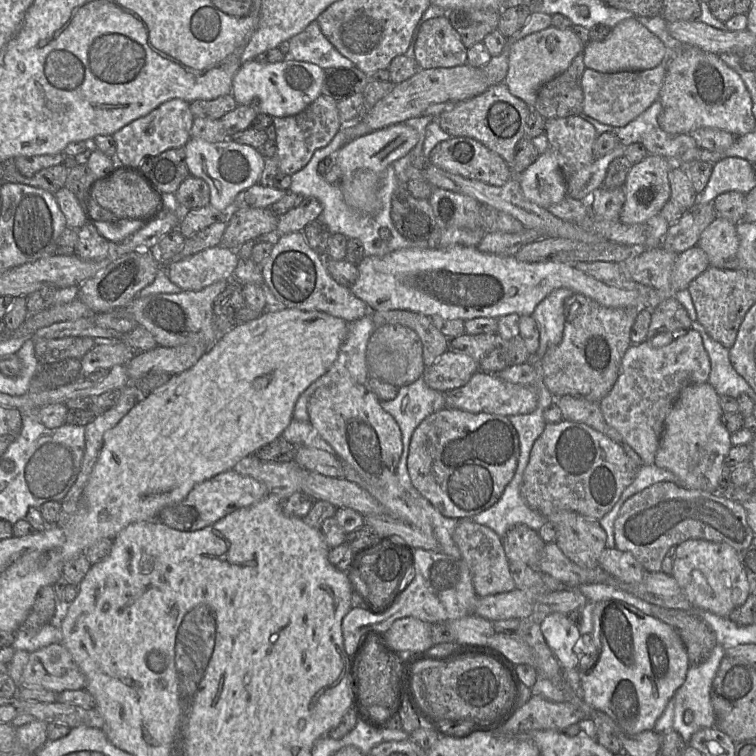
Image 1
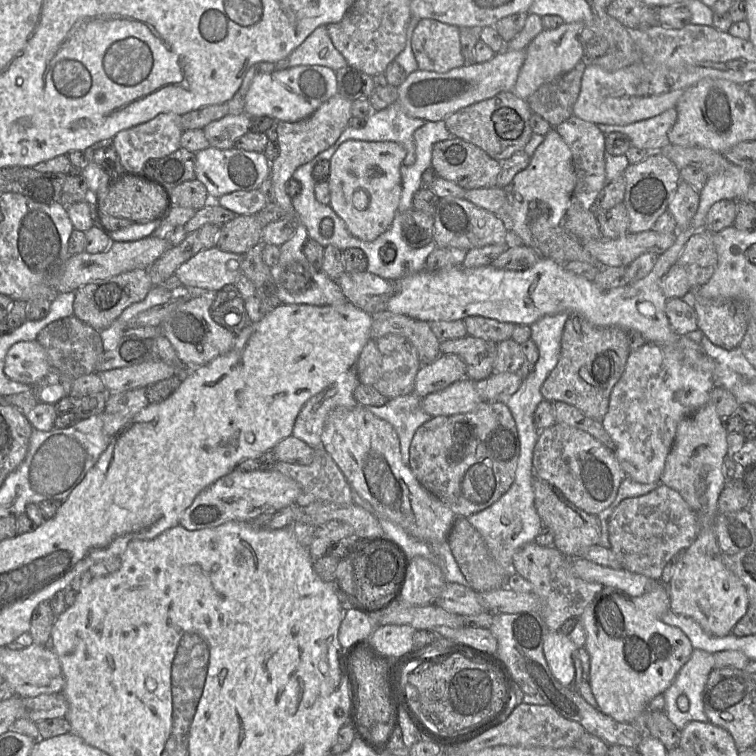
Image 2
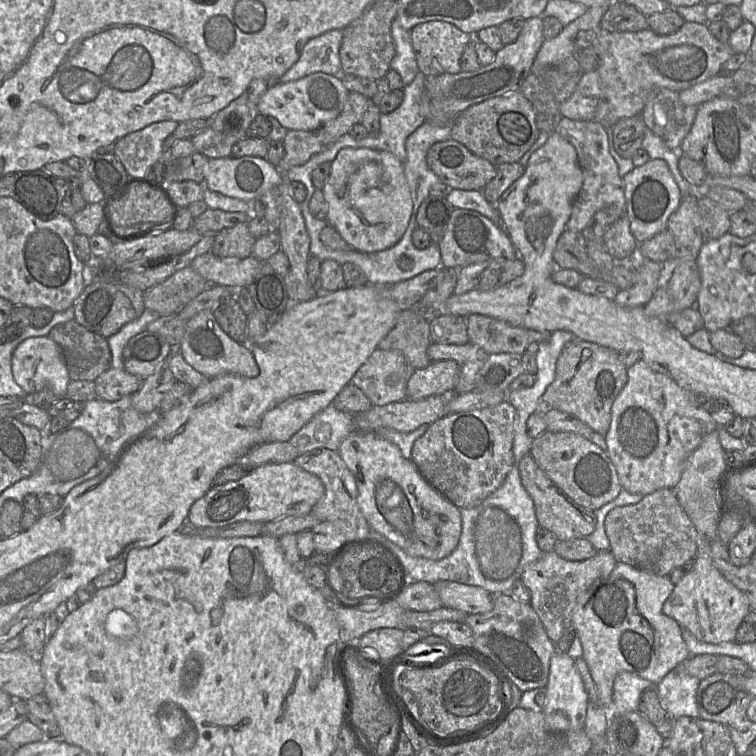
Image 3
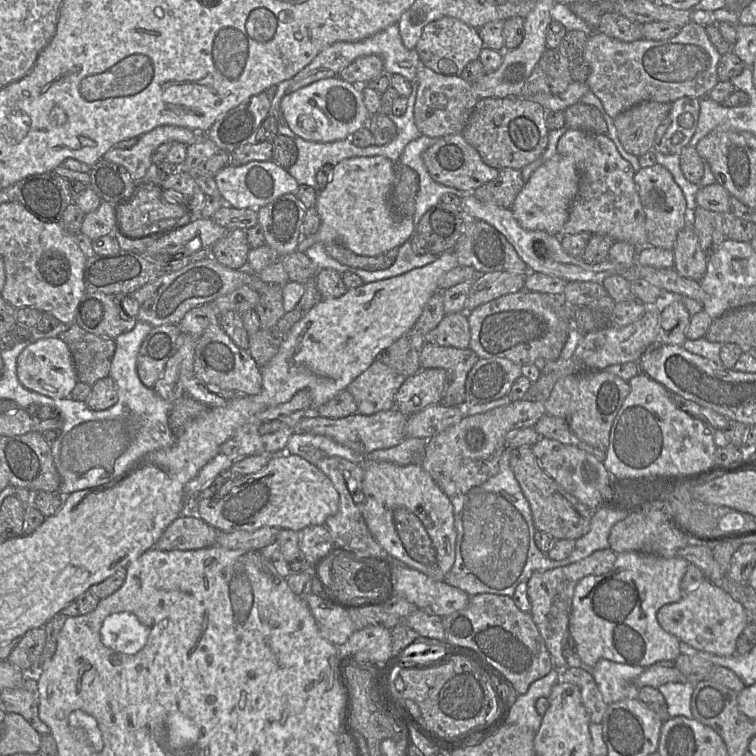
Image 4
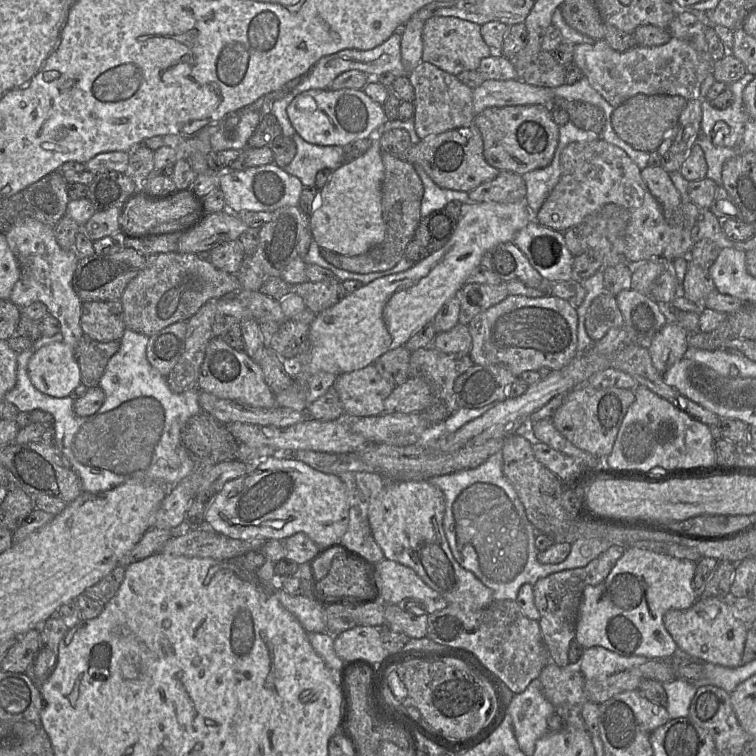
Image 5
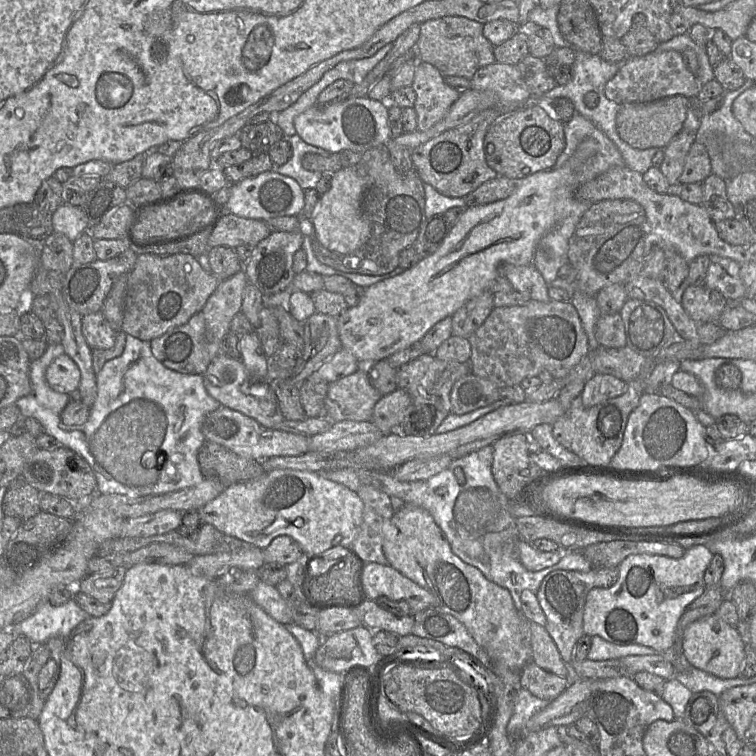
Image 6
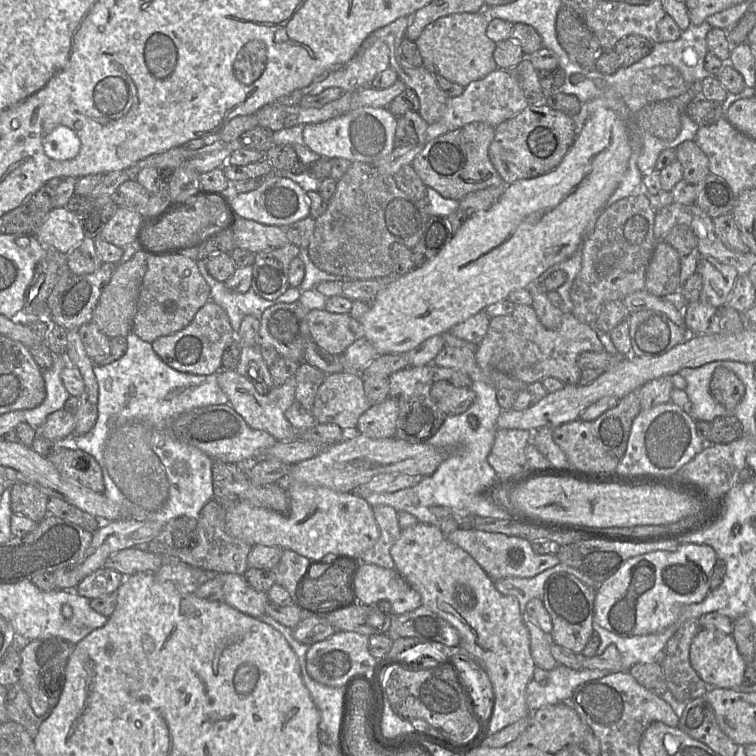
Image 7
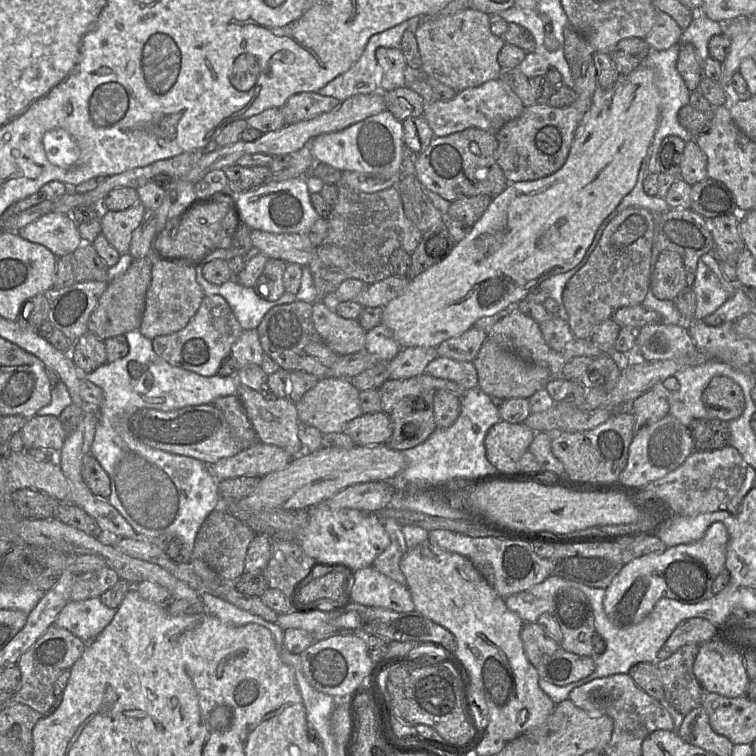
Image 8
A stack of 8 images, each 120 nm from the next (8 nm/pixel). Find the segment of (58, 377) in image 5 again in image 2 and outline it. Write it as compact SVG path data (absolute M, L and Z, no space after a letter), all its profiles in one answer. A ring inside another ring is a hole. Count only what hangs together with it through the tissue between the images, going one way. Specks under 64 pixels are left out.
M36 341L14 344L7 352L4 374L12 381L34 385L51 370L45 349Z

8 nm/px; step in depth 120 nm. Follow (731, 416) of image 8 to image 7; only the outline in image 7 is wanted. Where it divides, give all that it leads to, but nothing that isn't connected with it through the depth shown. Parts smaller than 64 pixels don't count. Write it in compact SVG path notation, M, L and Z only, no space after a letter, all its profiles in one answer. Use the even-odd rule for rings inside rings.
M718 367L712 375L710 392L728 411L734 411L745 395L745 386L733 371Z

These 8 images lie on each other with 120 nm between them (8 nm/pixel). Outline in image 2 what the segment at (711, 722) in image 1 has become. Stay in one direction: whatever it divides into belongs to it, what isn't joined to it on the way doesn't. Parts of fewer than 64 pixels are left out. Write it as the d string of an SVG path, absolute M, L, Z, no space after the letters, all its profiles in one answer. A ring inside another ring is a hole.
M694 649L689 660L663 693L665 713L680 731L690 721L709 722L704 711L703 692L713 669L713 655L701 649ZM680 695L685 695L689 700L687 711L680 711L677 706L677 698Z

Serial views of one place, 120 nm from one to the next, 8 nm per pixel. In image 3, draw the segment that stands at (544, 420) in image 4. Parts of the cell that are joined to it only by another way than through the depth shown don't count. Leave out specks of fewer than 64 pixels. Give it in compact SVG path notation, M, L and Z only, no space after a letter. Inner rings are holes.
M548 408L543 410L543 417L547 430L552 432L573 432L579 434L607 453L605 437L595 432L573 415L557 409Z

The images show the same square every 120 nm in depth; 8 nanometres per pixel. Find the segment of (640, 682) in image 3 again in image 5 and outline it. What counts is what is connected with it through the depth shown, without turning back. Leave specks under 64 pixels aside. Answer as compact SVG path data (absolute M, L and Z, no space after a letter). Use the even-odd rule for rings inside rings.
M601 646L583 649L579 671L585 679L604 679L646 663L644 656L622 656Z

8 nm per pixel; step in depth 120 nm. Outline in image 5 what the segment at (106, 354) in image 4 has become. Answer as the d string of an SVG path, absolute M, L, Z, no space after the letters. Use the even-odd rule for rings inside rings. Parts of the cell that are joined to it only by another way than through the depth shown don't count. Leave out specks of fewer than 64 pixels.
M83 334L74 348L81 383L87 388L98 386L109 359L119 348L119 341L100 342Z

